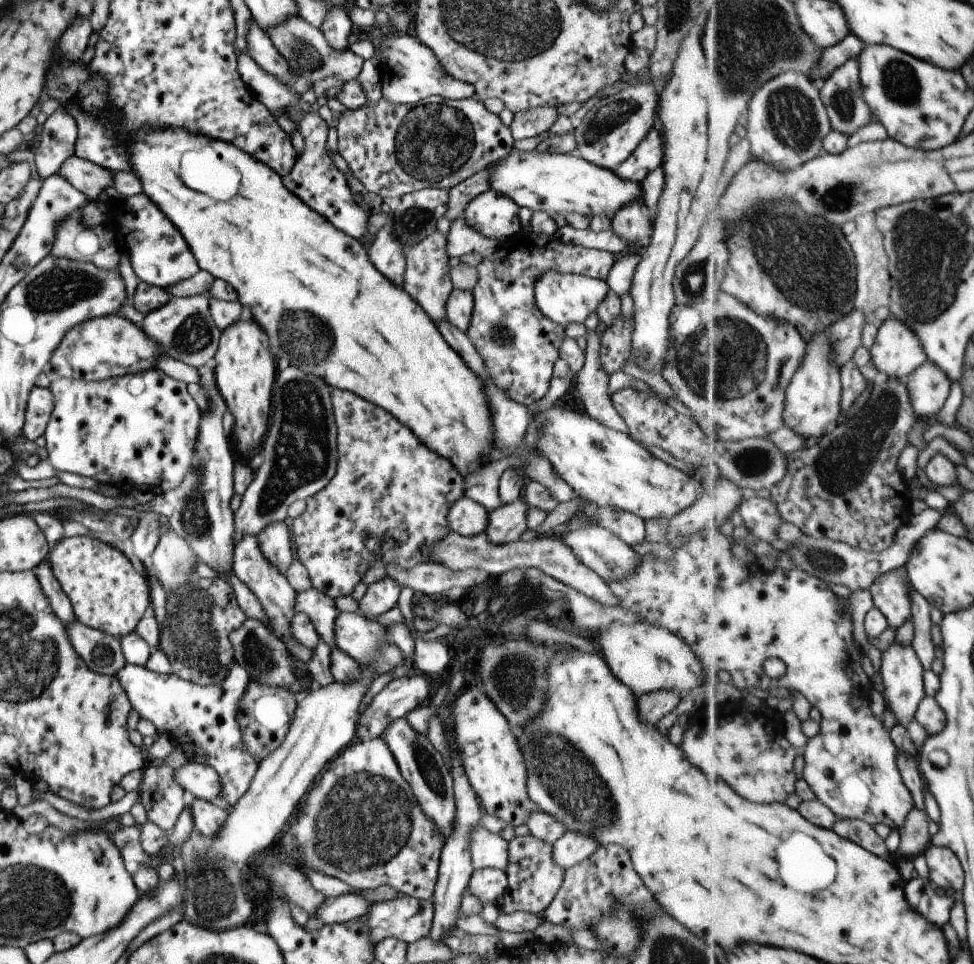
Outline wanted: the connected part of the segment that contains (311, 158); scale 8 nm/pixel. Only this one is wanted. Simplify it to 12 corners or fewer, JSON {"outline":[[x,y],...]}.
{"outline":[[307,109],[305,147],[284,186],[368,248],[370,216],[326,154],[328,124]]}

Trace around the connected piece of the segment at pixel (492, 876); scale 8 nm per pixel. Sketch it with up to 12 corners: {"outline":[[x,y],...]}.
{"outline":[[505,869],[473,871],[467,888],[481,904],[499,905]]}

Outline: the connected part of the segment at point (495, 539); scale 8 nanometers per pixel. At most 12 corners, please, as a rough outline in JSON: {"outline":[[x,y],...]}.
{"outline":[[522,498],[489,513],[485,530],[496,546],[516,542],[528,529]]}

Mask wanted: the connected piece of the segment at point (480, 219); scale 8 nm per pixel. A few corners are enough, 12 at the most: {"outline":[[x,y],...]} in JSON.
{"outline":[[489,188],[466,206],[486,238],[521,230],[520,206]]}

